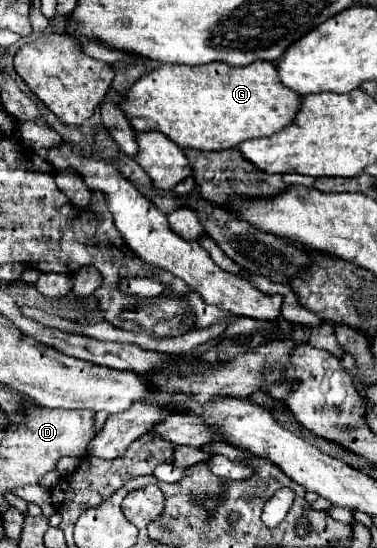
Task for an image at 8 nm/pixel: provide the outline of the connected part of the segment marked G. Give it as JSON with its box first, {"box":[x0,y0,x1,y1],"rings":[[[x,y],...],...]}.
{"box":[121,62,301,150],"rings":[[[211,62],[205,66],[161,64],[157,70],[145,74],[141,82],[129,90],[121,102],[131,126],[141,132],[157,130],[171,138],[179,148],[195,150],[225,150],[253,138],[273,136],[281,132],[301,110],[301,96],[281,84],[273,62],[253,62],[249,66],[229,66],[223,62]]]}

